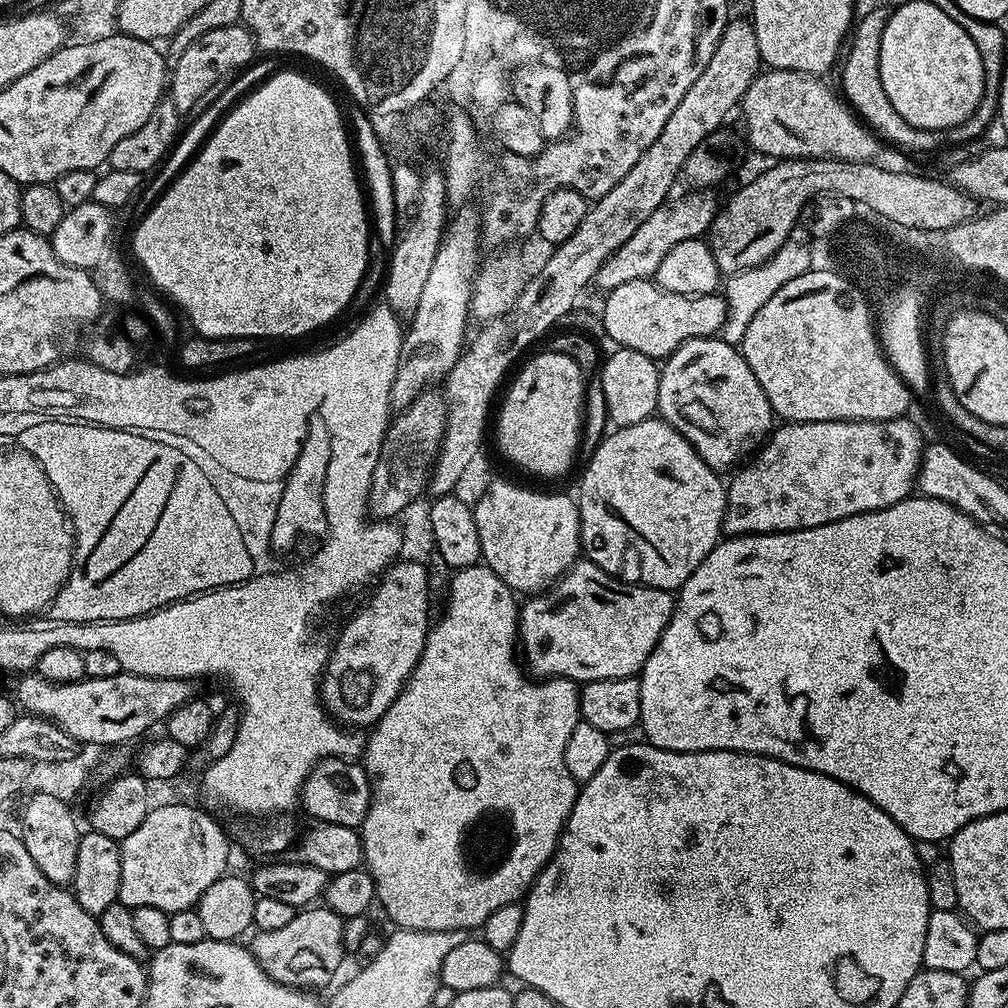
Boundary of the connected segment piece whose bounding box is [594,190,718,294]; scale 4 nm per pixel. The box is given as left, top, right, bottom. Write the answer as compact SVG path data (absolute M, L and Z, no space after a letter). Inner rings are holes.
M708 190L686 192L685 196L677 195L671 202L658 206L658 210L654 210L654 214L650 214L650 218L646 218L634 234L630 234L628 241L610 258L606 258L604 265L596 271L594 281L595 287L601 288L601 293L607 294L623 284L635 284L655 277L658 266L662 266L662 258L666 258L678 242L701 239L709 231L718 211L718 203L711 196L713 193Z

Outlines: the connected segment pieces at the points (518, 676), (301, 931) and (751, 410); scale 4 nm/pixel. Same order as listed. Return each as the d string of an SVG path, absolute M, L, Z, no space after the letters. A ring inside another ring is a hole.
M478 563L478 564L475 564L475 565L474 565L474 566L470 566L470 567L469 567L469 568L462 568L462 569L459 569L459 571L457 571L457 572L456 572L456 573L455 573L455 575L453 575L453 577L452 577L452 583L451 583L451 588L450 588L450 589L449 589L449 591L448 591L448 605L447 605L447 607L446 607L446 608L445 608L445 609L444 609L444 613L443 613L443 616L442 616L442 617L441 617L441 619L440 619L440 620L437 620L437 621L435 621L435 623L433 623L433 624L432 624L432 625L431 625L431 628L430 628L430 631L429 631L429 634L428 634L428 637L427 637L427 638L426 638L426 642L425 642L425 643L424 643L424 649L423 649L423 650L422 650L422 654L421 654L421 655L420 655L420 657L419 657L419 658L418 658L418 662L417 662L417 663L416 663L416 665L415 665L415 666L414 666L414 670L413 670L413 671L412 671L412 673L411 673L411 674L410 674L410 678L409 678L409 679L408 679L408 680L406 680L406 681L405 681L405 682L404 682L404 689L402 689L402 690L401 690L401 691L400 691L400 693L399 693L399 694L398 694L398 698L394 698L394 702L393 702L393 703L392 703L392 705L391 705L391 706L390 706L390 710L386 710L386 714L382 714L382 718L381 718L381 719L380 719L380 721L378 721L378 723L377 723L377 724L376 724L376 725L374 725L374 727L373 727L373 728L372 728L372 729L371 729L371 731L369 731L369 732L368 732L368 733L367 733L367 736L366 736L366 743L365 743L365 745L364 745L364 751L363 751L363 753L362 753L362 765L363 765L363 768L364 768L364 770L365 770L365 773L366 773L366 774L367 774L367 775L368 775L368 778L369 778L369 786L370 786L370 787L371 787L371 788L372 788L372 797L371 797L371 798L370 798L370 804L369 804L369 812L368 812L368 813L367 813L367 814L366 814L366 816L365 816L365 820L364 820L364 821L362 821L362 822L361 822L361 824L360 824L360 826L359 826L359 827L358 827L358 831L359 831L359 834L360 834L360 841L361 841L361 842L362 842L362 850L363 850L363 851L364 851L364 862L363 862L363 867L364 867L364 868L365 868L365 869L366 869L366 871L367 871L367 872L368 872L368 873L369 873L369 875L371 875L371 876L372 876L372 878L373 878L373 882L374 882L374 883L375 883L375 884L376 884L376 897L375 897L375 899L376 899L376 900L377 900L377 901L378 901L378 904L379 904L379 906L380 906L380 904L381 904L381 906L382 906L382 907L384 907L384 912L385 912L385 914L386 914L386 915L388 915L388 916L389 916L389 918L390 918L390 919L392 919L392 920L393 920L393 922L394 922L394 924L393 924L393 925L395 925L395 927L396 927L396 928L397 928L397 929L408 929L408 930L410 930L410 931L462 931L462 930L473 930L473 929L472 929L472 928L476 928L476 930L480 930L480 929L483 929L483 927L484 927L484 923L485 923L485 922L486 922L486 918L490 918L490 914L494 914L494 910L498 910L498 909L499 909L499 908L501 908L501 907L502 907L502 906L510 906L510 905L511 905L511 904L514 904L514 903L517 903L517 902L520 902L520 901L523 901L523 900L524 900L524 899L525 899L525 897L527 897L527 895L528 895L528 889L529 889L529 888L531 888L531 886L532 886L532 883L534 883L534 882L535 882L535 881L536 881L536 876L537 876L537 875L538 875L538 874L539 874L539 873L540 873L540 871L542 871L542 870L543 870L543 868L545 868L545 867L546 867L546 865L547 865L547 864L548 864L548 860L549 860L549 859L550 859L550 857L552 857L552 855L553 855L553 854L554 854L554 850L555 850L555 849L556 849L556 844L557 844L557 842L558 842L558 841L560 841L560 835L561 835L561 834L562 834L562 830L563 830L563 829L564 829L564 824L565 824L565 823L566 823L566 822L567 822L567 821L568 821L568 815L569 815L569 814L570 814L570 810L571 810L571 809L572 809L572 807L573 807L573 806L574 806L574 802L575 802L575 801L576 801L576 794L577 794L577 791L578 791L578 781L576 781L576 779L574 779L574 777L573 777L573 776L572 776L572 775L571 775L571 774L570 774L570 770L566 770L566 758L565 758L565 757L564 757L564 755L565 755L565 754L566 754L566 742L567 742L567 741L568 741L568 739L570 739L570 733L572 733L572 731L573 731L573 730L574 730L574 726L578 726L578 725L579 725L579 724L580 724L580 721L581 721L581 718L580 718L580 688L579 688L579 687L578 687L578 684L577 684L577 681L575 681L575 680L567 680L567 679L566 679L566 678L562 678L562 677L561 677L561 676L557 676L557 677L555 677L555 678L540 678L540 679L536 679L536 678L531 678L531 679L532 679L532 680L527 680L527 678L526 678L526 677L524 677L524 676L523 676L523 674L522 674L522 673L520 673L520 668L519 668L519 666L518 666L518 665L516 665L516 656L517 656L517 660L518 660L518 600L517 600L517 597L516 597L516 596L515 596L515 595L514 595L514 593L513 593L513 591L512 591L512 589L510 589L510 588L508 588L508 587L507 587L507 586L506 586L506 582L502 582L502 578L498 578L498 577L497 577L497 576L496 576L496 575L495 575L495 574L494 574L494 570L490 570L490 569L489 569L489 568L488 568L488 567L487 567L487 566L485 566L485 565L484 565L484 564L483 564L483 563Z
M308 906L297 911L293 920L282 926L282 930L257 931L256 937L250 941L252 957L262 966L262 970L270 978L274 978L279 984L288 984L292 988L305 990L317 990L324 988L332 980L332 975L340 968L344 960L346 949L344 947L344 921L345 918L332 911L327 906Z
M718 336L688 339L665 359L660 371L656 406L659 417L674 426L694 446L699 457L711 469L719 472L726 472L739 458L745 459L755 451L767 439L774 426L772 407L762 386L758 385L754 372L739 349Z

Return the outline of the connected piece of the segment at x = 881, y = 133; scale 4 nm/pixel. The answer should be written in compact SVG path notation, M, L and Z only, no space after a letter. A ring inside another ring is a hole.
M880 10L868 14L864 19L857 19L852 32L852 44L847 54L845 53L844 66L842 68L842 78L840 84L843 99L849 108L856 113L857 117L881 141L889 140L892 144L897 144L900 148L905 148L908 152L936 152L940 144L968 144L971 140L976 140L988 127L993 127L997 119L996 111L998 110L998 94L1002 86L1002 70L1006 67L1004 60L1004 32L1000 29L1001 25L996 22L986 20L973 20L967 22L964 27L974 38L974 46L978 46L978 54L982 58L982 70L984 71L984 93L970 118L953 128L944 128L940 132L934 130L922 130L910 126L894 106L890 106L890 98L886 98L886 90L882 90L881 72L880 72L880 50L882 33L886 28L889 11Z

